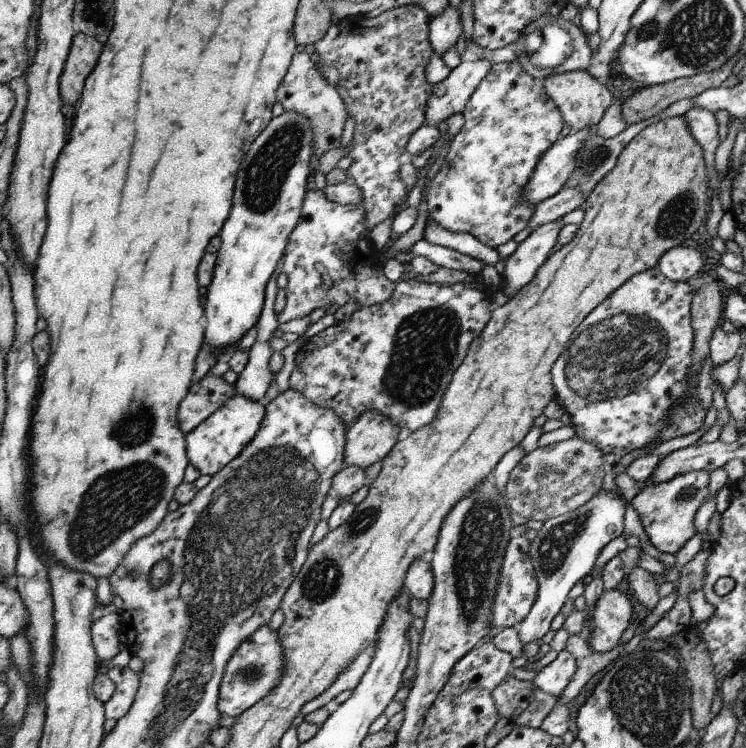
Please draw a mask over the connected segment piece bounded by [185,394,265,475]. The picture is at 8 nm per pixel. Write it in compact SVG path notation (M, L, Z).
M235 394L201 422L192 432L185 435L186 450L189 463L200 472L201 475L213 475L220 472L224 466L232 462L245 446L256 436L265 414L265 402L248 400L240 394Z

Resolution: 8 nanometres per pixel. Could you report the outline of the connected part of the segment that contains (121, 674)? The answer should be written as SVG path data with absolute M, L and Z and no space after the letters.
M114 666L104 671L112 682L115 682L116 690L110 700L105 702L108 720L120 720L132 706L136 691L139 687L138 673L127 666Z

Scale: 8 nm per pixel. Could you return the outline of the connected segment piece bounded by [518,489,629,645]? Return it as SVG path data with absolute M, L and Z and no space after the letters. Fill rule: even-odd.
M601 489L580 508L544 521L537 536L529 542L538 588L536 600L518 630L520 642L524 645L536 640L541 642L543 635L550 630L550 623L568 599L569 590L587 574L591 574L596 558L606 544L624 532L628 503L622 492L618 494L616 491Z

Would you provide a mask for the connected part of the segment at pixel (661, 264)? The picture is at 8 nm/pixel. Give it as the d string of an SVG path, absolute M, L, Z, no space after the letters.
M676 246L660 256L657 264L660 272L672 282L686 282L697 272L707 267L702 261L700 250L692 246Z

